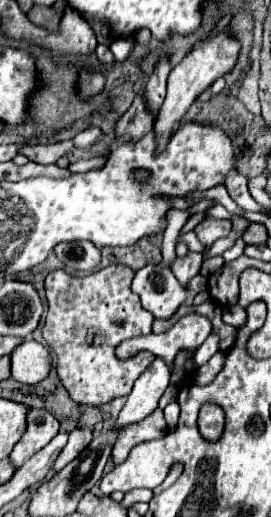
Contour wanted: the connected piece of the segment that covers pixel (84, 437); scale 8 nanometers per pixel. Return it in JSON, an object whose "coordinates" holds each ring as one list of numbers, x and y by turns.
{"coordinates":[[75,428,71,434,69,434,69,442,67,446,61,450,61,454,57,456,55,464,53,464,53,470,59,472,61,468,65,468,73,458,77,458,81,454,81,450,91,442,91,430,89,428]]}

